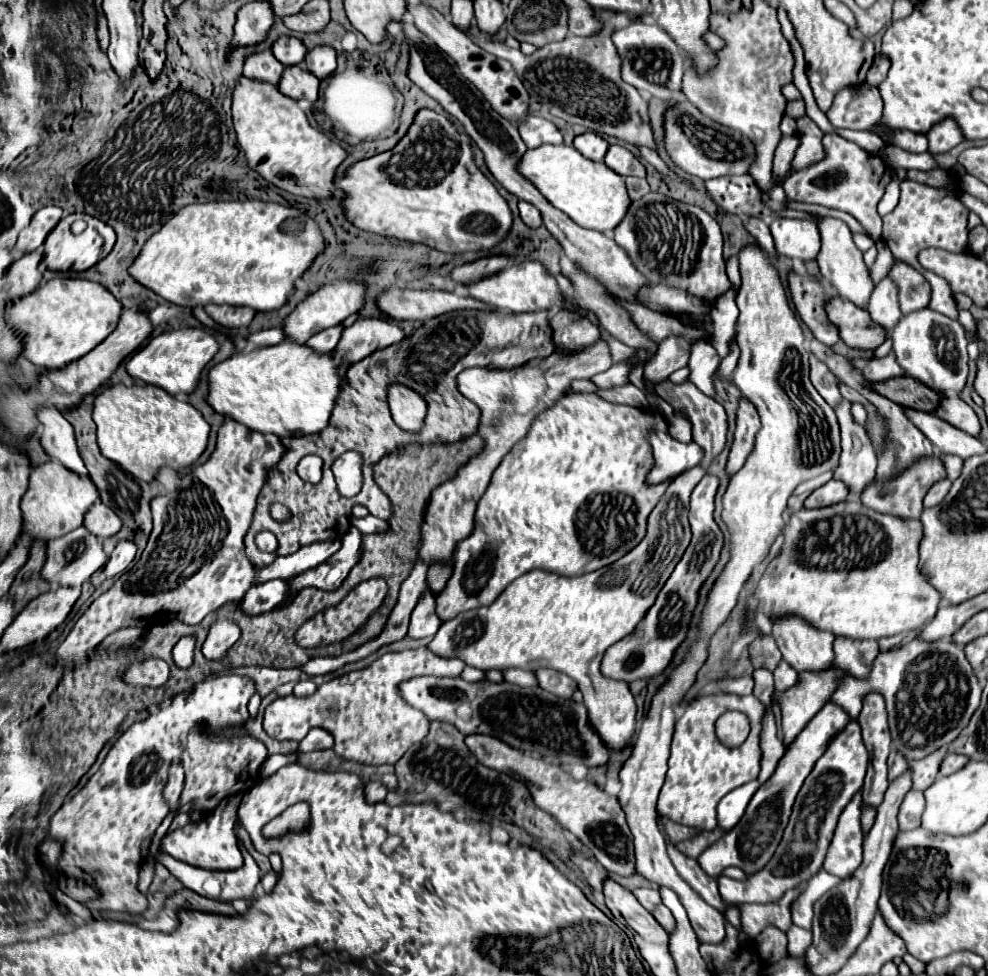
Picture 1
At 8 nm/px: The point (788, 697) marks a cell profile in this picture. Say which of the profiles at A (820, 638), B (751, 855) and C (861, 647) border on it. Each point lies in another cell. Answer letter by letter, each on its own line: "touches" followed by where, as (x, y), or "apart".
A: touches (818, 671)
B: touches (807, 723)
C: touches (841, 670)

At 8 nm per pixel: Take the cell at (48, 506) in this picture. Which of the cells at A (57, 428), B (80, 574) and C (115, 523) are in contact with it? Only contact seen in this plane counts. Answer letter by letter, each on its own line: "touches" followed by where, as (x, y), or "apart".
A: touches (68, 467)
B: touches (65, 533)
C: touches (88, 511)

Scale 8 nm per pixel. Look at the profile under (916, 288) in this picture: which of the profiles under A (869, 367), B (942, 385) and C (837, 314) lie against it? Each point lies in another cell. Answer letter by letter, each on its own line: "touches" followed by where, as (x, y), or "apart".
A: apart
B: touches (914, 311)
C: apart

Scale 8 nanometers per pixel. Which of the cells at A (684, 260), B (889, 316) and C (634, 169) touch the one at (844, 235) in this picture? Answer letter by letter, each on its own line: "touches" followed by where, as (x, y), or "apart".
A: apart
B: touches (870, 295)
C: apart

